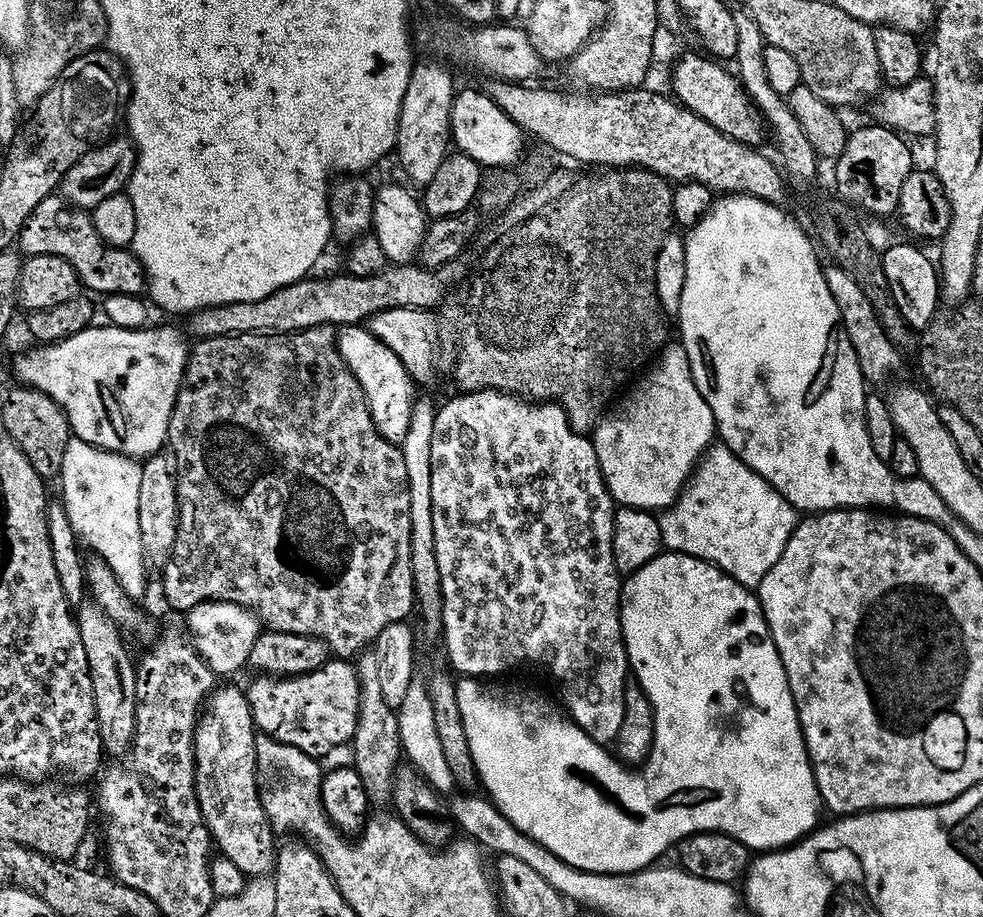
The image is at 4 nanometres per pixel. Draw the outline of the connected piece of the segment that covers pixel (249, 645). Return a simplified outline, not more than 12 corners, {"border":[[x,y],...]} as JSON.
{"border":[[214,600],[186,631],[217,677],[248,668],[262,634],[255,612]]}

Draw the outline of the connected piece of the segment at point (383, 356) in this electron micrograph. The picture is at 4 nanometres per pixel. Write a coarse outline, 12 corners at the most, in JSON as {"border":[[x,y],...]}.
{"border":[[364,326],[338,347],[372,415],[403,433],[418,397],[403,362]]}

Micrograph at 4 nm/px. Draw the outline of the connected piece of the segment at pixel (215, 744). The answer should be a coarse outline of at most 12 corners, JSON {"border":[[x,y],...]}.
{"border":[[219,687],[196,728],[196,793],[248,878],[278,851],[257,788],[247,693]]}

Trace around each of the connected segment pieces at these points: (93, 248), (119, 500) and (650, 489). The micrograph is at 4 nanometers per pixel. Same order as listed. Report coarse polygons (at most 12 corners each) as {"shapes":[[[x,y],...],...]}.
{"shapes":[[[50,195],[24,223],[25,257],[70,262],[89,293],[145,295],[135,255]],[[72,438],[77,537],[129,594],[144,588],[142,468]],[[683,343],[596,425],[620,508],[680,499],[718,433]]]}

